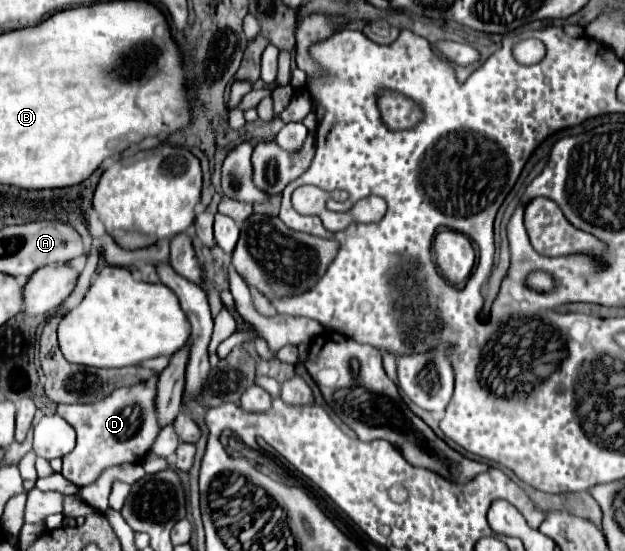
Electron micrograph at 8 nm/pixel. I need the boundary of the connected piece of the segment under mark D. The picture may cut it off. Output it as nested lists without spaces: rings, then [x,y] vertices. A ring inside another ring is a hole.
[[[150,376],[146,382],[116,388],[110,396],[92,404],[60,404],[58,416],[76,430],[76,448],[62,458],[62,476],[82,488],[110,466],[140,462],[162,430],[156,418],[156,384],[158,376]]]

